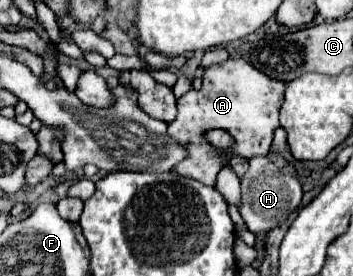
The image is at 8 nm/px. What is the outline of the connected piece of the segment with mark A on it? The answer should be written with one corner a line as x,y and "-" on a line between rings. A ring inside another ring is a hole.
231,57
223,63
211,65
205,71
203,87
199,91
191,89
181,99
177,99
179,115
173,123
169,123
169,135
189,151
189,157
181,161
175,171
183,177
197,179
203,185
215,183
217,173
227,161
211,147
211,143
207,143
205,133
211,129
225,129
233,135
235,147
227,151
229,155
241,155
245,159
267,155
273,141
273,131
279,127
279,109
285,87
287,85
283,81
267,77
243,57

